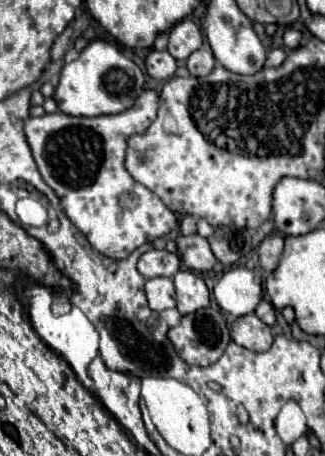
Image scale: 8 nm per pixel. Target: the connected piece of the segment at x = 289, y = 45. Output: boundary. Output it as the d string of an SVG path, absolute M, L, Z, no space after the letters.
M287 29L283 36L283 44L287 50L294 50L300 45L302 33L296 30Z

